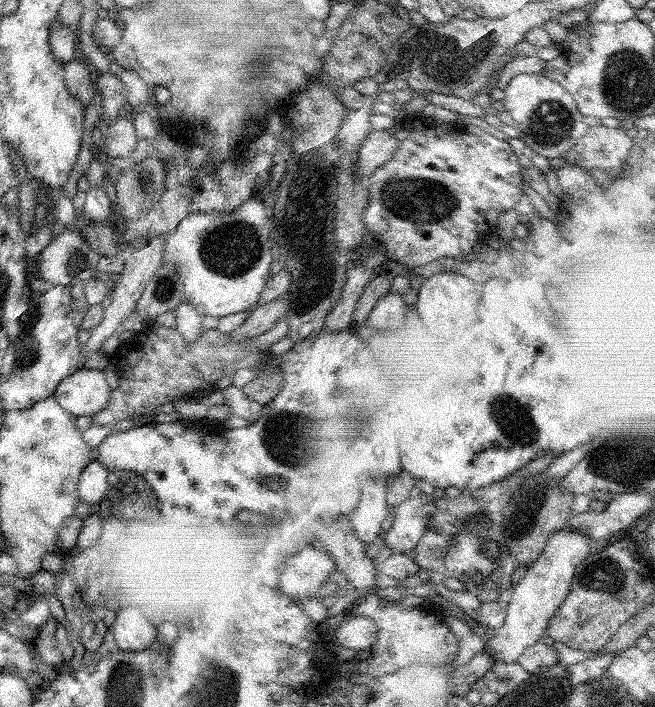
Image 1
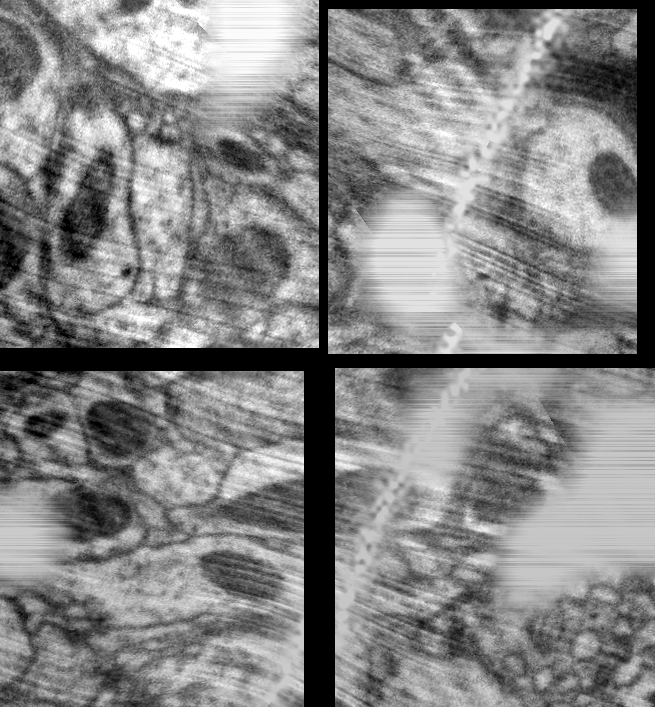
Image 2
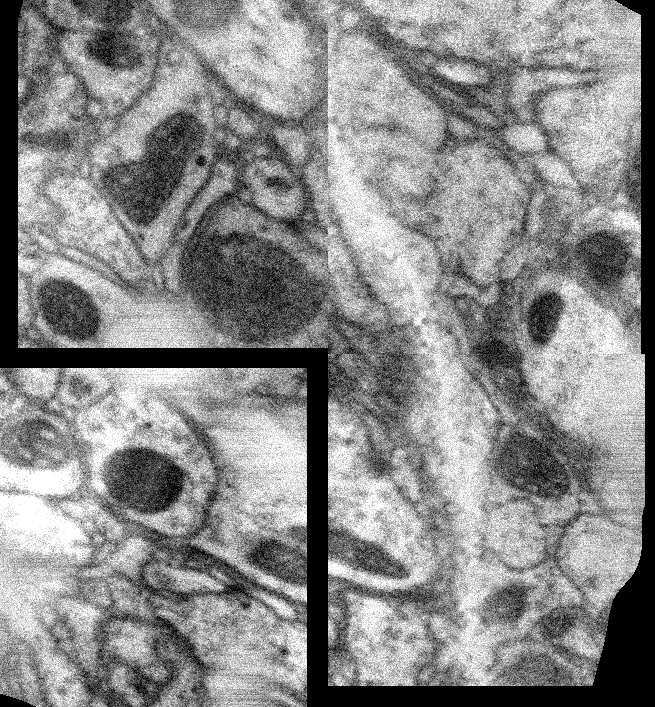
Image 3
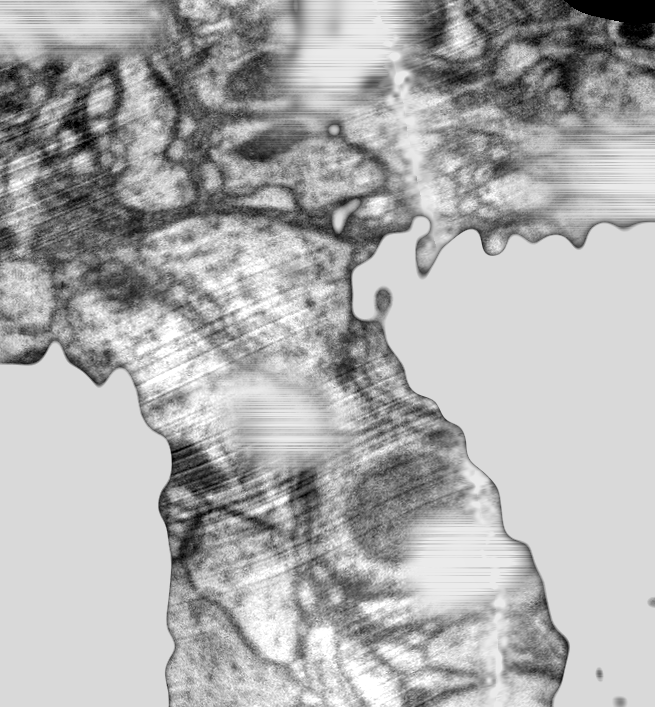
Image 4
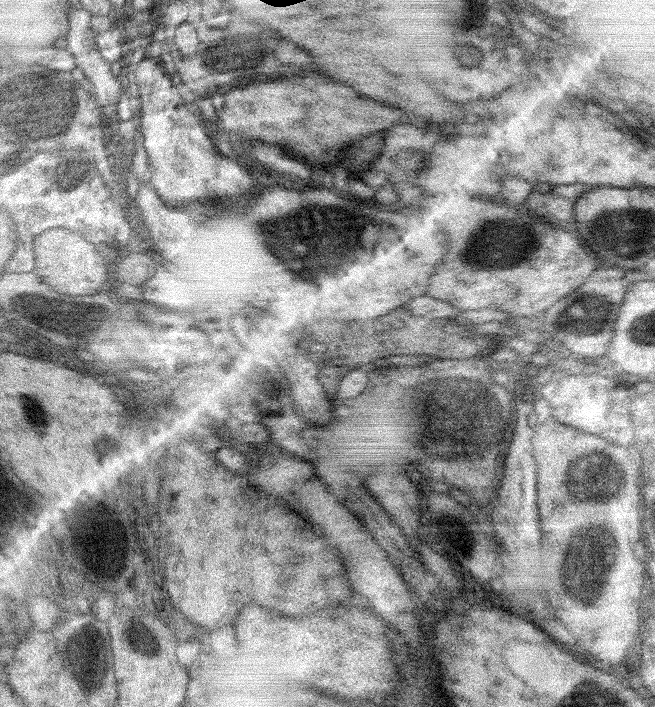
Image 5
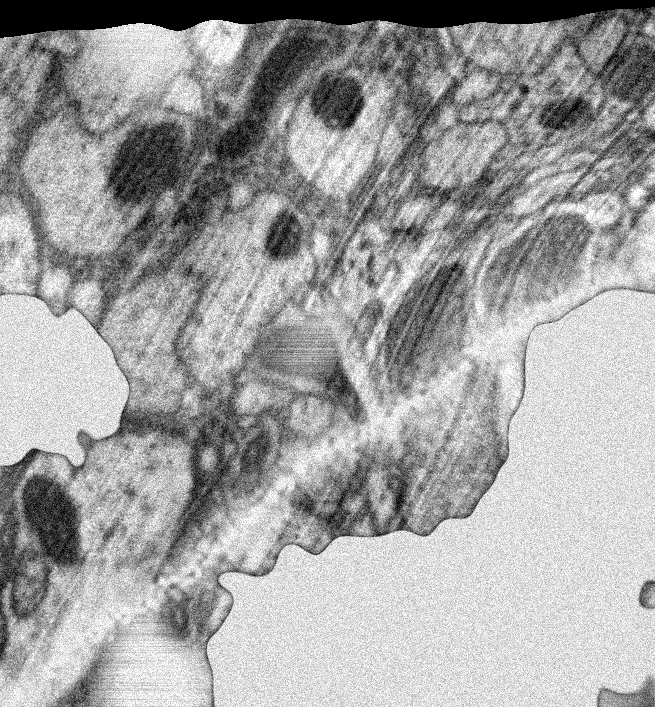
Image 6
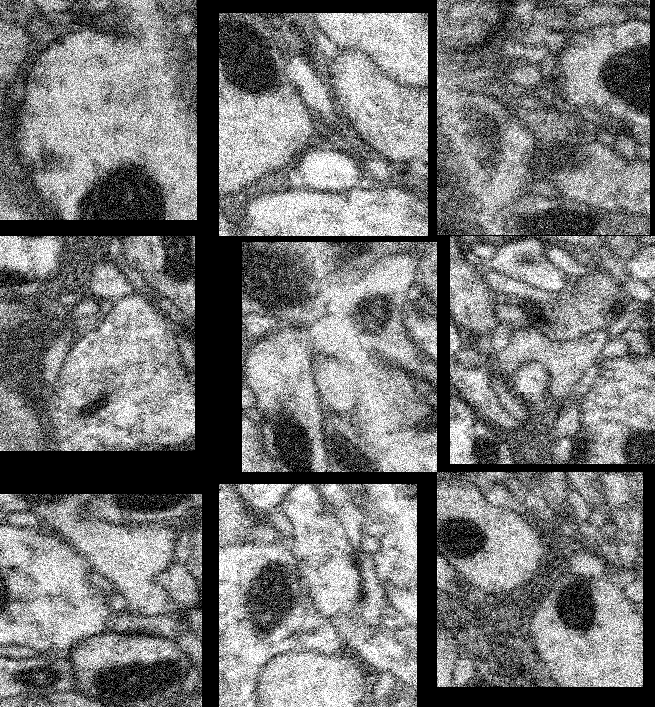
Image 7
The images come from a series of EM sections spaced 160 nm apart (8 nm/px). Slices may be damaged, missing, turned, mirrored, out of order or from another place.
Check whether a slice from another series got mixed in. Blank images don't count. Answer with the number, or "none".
1

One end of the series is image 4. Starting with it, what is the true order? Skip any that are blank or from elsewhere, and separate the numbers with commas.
4, 3, 5, 2, 6, 7

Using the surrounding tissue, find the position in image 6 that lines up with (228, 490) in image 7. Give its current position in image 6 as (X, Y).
(654, 65)

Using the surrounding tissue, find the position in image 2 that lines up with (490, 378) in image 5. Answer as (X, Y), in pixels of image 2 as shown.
(196, 331)

